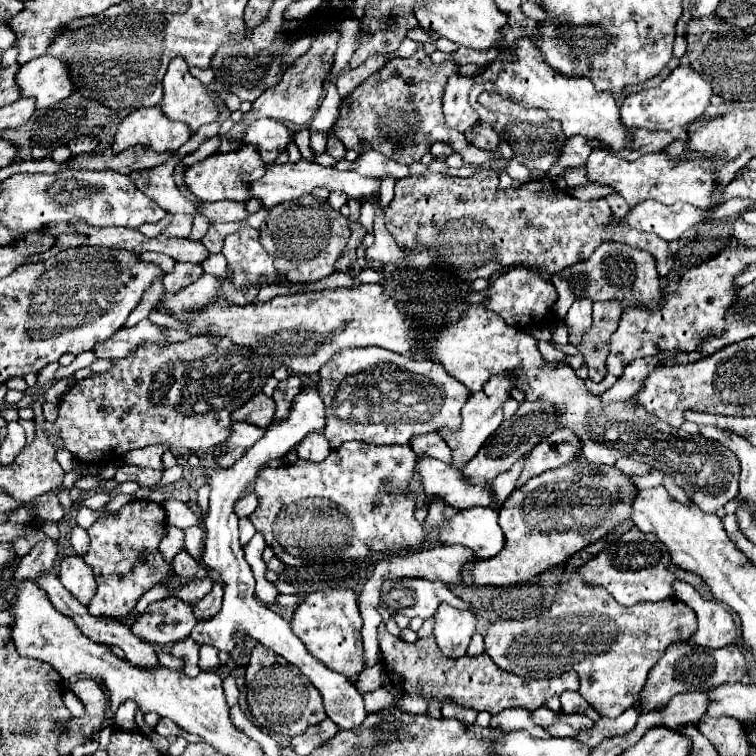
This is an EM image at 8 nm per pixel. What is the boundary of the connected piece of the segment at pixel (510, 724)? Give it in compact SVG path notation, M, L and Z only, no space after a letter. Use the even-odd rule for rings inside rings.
M516 708L502 710L500 714L492 716L490 726L492 728L502 728L504 732L524 728L530 734L536 734L538 738L550 738L550 734L544 728L540 728L540 726L536 726L536 722L532 722L532 714L528 710L516 710Z

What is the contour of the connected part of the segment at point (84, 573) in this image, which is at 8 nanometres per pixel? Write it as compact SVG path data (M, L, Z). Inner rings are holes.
M64 556L60 560L60 582L64 588L74 594L80 602L88 604L92 600L92 594L96 592L96 582L92 568L80 558L80 556Z

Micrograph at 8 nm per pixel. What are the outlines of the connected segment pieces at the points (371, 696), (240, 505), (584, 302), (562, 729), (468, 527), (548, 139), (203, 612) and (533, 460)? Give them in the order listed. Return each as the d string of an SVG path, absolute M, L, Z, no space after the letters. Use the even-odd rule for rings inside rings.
M374 690L374 692L366 692L366 694L364 694L364 702L366 702L368 712L384 710L386 706L396 704L396 700L388 694L388 690Z
M246 494L246 496L242 496L242 498L234 504L234 514L236 514L238 518L250 516L252 510L256 510L256 496L254 496L254 494Z
M578 298L572 308L566 314L566 324L570 330L570 342L576 344L582 336L584 330L588 330L588 326L592 324L592 300L590 298Z
M566 714L562 718L558 718L552 726L548 726L546 730L552 734L552 736L560 736L560 738L566 738L566 736L576 736L580 728L588 728L592 726L592 720L590 718L584 718L584 714Z
M474 506L440 522L438 540L442 544L462 544L474 552L476 558L492 558L504 548L504 534L498 526L498 512L488 506Z
M482 92L478 96L478 104L482 104L484 108L488 108L490 112L496 114L496 120L492 124L494 132L500 134L502 140L506 140L514 152L514 158L528 166L528 170L542 170L548 172L552 162L556 160L556 154L560 154L560 146L566 142L564 132L560 130L560 124L552 118L548 118L548 114L544 114L544 110L540 108L532 108L526 110L524 106L520 106L518 102L512 102L512 98L500 98L500 94L496 92Z
M214 584L212 592L208 596L204 596L200 602L194 604L194 614L198 620L210 620L214 618L216 612L220 612L220 606L222 606L222 586L220 584Z
M556 430L542 442L538 442L526 456L526 466L516 480L516 488L522 486L532 476L538 476L546 470L554 470L556 466L572 462L572 454L580 450L580 442L570 430Z

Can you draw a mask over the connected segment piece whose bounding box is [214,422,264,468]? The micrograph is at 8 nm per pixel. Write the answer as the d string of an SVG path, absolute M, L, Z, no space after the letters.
M234 422L228 440L220 444L220 450L214 450L214 460L218 462L220 468L232 466L232 462L236 462L236 458L240 458L240 454L244 454L244 450L252 446L252 442L262 438L262 434L264 430L258 426L246 422Z

